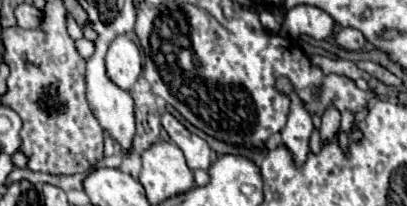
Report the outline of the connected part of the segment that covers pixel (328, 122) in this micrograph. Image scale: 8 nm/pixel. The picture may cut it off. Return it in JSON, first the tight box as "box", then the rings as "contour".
{"box":[320,106,340,142],"contour":[[[334,106],[330,110],[326,110],[322,114],[322,126],[320,126],[320,136],[324,142],[332,140],[332,136],[338,132],[340,128],[340,112],[334,110]]]}

